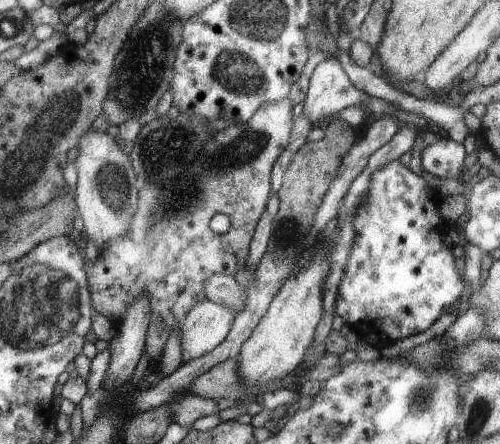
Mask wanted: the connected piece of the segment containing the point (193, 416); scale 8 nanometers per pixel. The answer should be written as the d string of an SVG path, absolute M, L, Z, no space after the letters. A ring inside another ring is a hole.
M190 393L185 394L185 397L179 399L177 403L173 403L169 409L171 421L187 428L190 428L193 422L200 417L213 415L215 411L218 411L216 400L203 399L203 397L197 397Z

